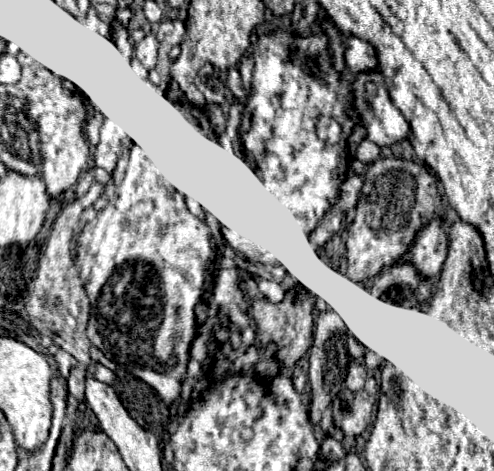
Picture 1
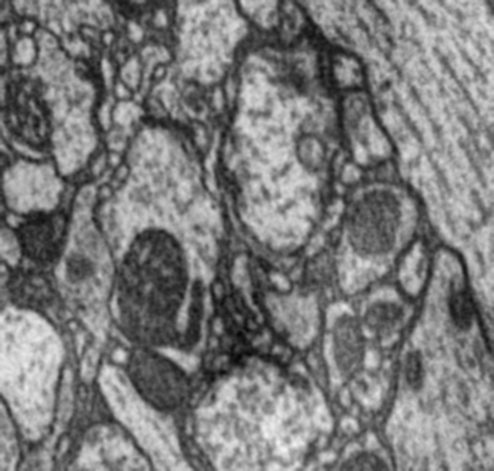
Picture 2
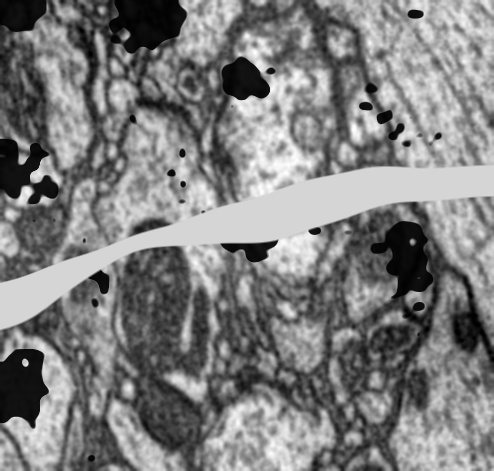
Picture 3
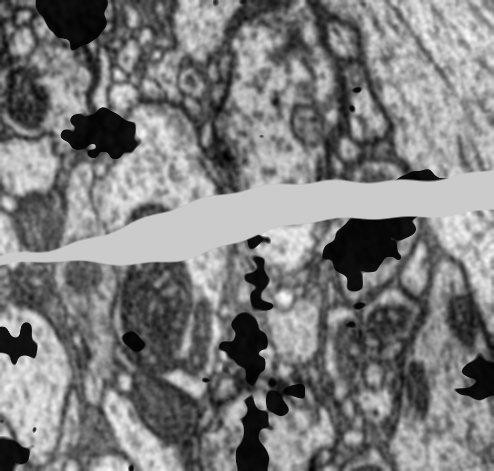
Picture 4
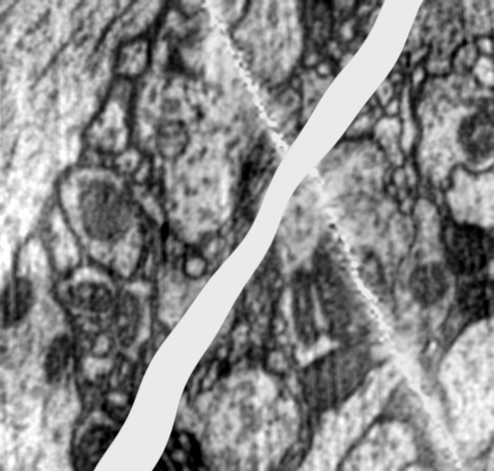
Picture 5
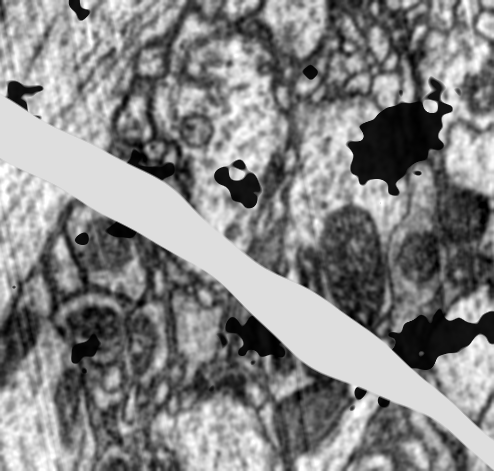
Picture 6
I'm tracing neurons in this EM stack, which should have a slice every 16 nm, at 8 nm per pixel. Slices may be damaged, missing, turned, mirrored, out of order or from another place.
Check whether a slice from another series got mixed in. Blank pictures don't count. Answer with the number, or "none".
none

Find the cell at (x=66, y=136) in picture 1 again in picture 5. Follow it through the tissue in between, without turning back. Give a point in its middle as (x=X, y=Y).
(x=462, y=124)

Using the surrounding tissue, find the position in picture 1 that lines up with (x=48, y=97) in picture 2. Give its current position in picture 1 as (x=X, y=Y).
(x=36, y=112)

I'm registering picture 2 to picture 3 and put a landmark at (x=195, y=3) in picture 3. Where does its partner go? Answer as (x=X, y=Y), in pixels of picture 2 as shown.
(x=199, y=21)

